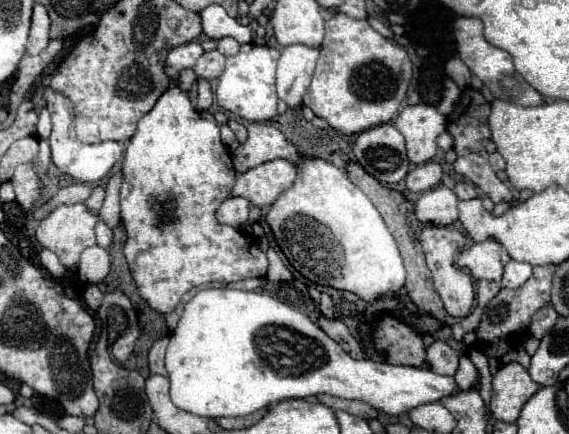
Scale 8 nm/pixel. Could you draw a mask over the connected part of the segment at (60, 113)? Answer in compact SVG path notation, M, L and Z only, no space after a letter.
M46 90L44 94L46 98L46 106L50 110L50 116L52 116L52 134L50 134L50 148L52 148L52 162L58 166L60 172L72 176L72 178L78 178L80 182L98 182L100 178L104 178L114 162L122 156L122 144L120 142L100 142L96 146L92 144L84 144L76 138L74 130L72 128L72 102L54 92L54 90Z

